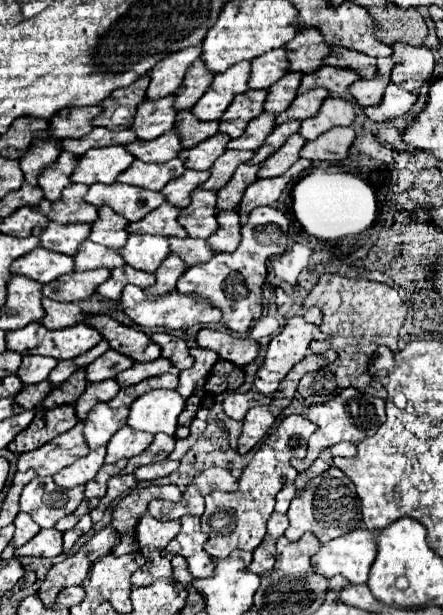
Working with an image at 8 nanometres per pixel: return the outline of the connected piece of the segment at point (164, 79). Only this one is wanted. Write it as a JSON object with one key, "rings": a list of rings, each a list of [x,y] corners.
{"rings":[[[193,46],[193,48],[185,48],[181,52],[169,54],[161,62],[157,62],[149,74],[151,84],[147,88],[147,98],[159,100],[159,98],[173,94],[177,90],[177,86],[181,84],[189,64],[193,64],[193,60],[197,60],[199,56],[201,56],[201,46]]]}

